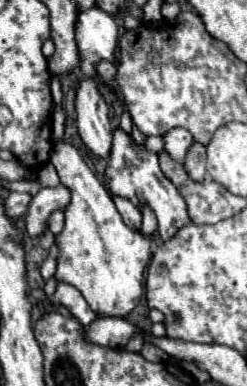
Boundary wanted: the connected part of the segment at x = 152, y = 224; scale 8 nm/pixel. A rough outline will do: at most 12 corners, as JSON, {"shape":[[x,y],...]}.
{"shape":[[142,204],[142,230],[146,236],[156,230],[156,216],[148,204]]}

